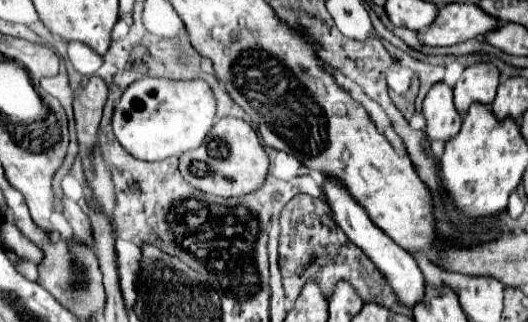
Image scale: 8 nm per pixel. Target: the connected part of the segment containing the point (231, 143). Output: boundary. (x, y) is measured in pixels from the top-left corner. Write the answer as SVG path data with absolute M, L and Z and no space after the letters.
M222 117L204 143L180 155L180 173L188 183L204 193L220 197L240 197L262 187L268 175L268 153L260 145L256 131L244 119Z

